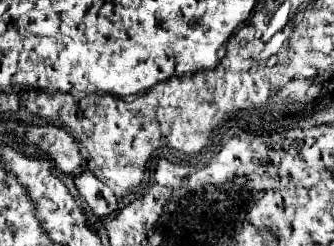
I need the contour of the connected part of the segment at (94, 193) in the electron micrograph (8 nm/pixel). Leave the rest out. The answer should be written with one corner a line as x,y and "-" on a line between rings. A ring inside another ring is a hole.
89,170
75,176
75,186
79,196
89,204
95,216
107,216
117,210
117,198
111,188
97,180

